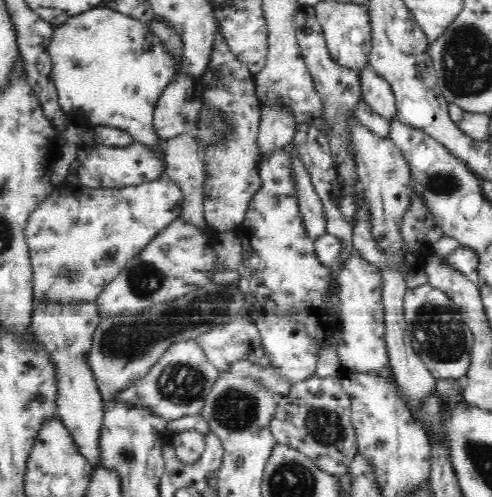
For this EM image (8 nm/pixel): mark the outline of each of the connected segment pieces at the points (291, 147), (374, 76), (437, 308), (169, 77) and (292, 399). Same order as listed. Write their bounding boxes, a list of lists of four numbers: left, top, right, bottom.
[[284,141,327,239],[359,65,397,121],[403,283,473,379],[49,7,182,151],[272,374,358,477]]

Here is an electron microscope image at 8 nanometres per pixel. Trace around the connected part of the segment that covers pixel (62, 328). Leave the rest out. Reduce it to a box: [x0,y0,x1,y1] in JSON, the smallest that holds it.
[32,303,106,466]

